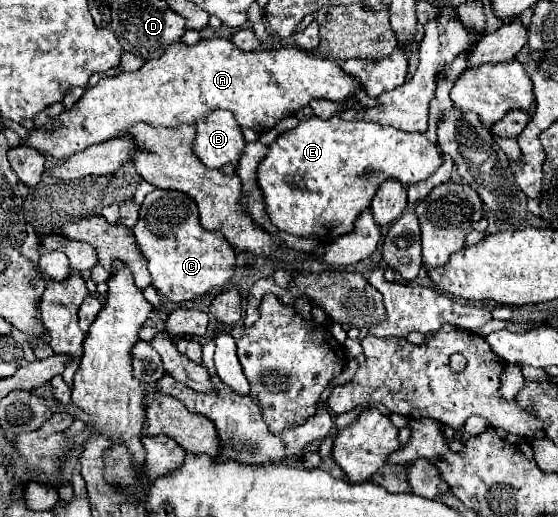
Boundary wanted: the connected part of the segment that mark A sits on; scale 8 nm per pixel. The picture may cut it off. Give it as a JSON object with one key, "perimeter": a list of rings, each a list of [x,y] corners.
{"perimeter":[[[213,38],[213,40],[199,40],[195,46],[187,46],[183,42],[177,42],[167,48],[167,52],[155,60],[145,62],[135,72],[119,72],[117,76],[101,78],[99,84],[85,88],[83,96],[75,102],[73,108],[63,110],[61,116],[55,116],[45,126],[35,126],[21,144],[27,144],[41,154],[49,154],[55,160],[69,158],[75,152],[81,152],[93,144],[107,142],[109,138],[119,138],[129,134],[129,128],[133,124],[145,122],[149,126],[165,126],[165,128],[177,128],[181,124],[195,126],[197,120],[203,120],[209,116],[209,112],[217,108],[231,110],[243,128],[251,128],[257,134],[263,130],[273,128],[273,124],[281,122],[285,116],[293,116],[297,110],[305,108],[313,98],[325,98],[339,104],[345,104],[349,96],[357,96],[361,104],[367,108],[375,106],[375,98],[367,98],[359,82],[331,62],[329,58],[309,54],[301,48],[267,48],[267,50],[255,50],[255,52],[241,52],[237,50],[231,40],[225,38]]]}

